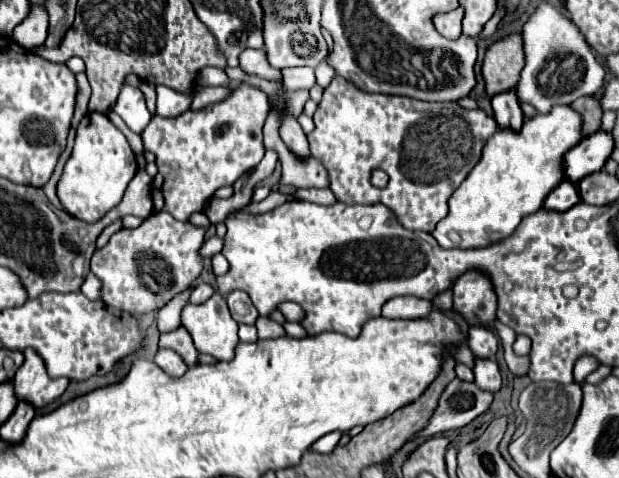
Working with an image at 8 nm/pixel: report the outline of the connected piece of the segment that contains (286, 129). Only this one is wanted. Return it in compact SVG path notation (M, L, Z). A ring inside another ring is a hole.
M291 115L283 117L283 125L281 125L279 133L281 133L283 143L285 143L285 145L291 149L291 153L295 153L299 159L305 159L305 157L311 155L311 153L309 153L307 137L305 137L305 133L303 133L303 129L299 127L299 123L297 123L295 117L291 117Z

